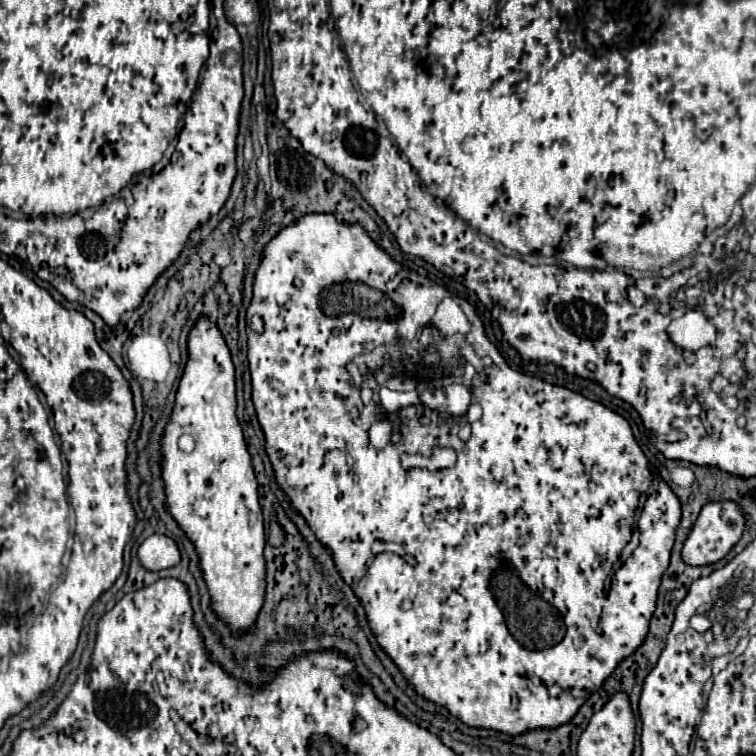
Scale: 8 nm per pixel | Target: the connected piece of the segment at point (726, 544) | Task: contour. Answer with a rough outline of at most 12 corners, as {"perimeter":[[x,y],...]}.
{"perimeter":[[736,503],[700,511],[682,561],[710,565],[728,555],[744,531]]}

